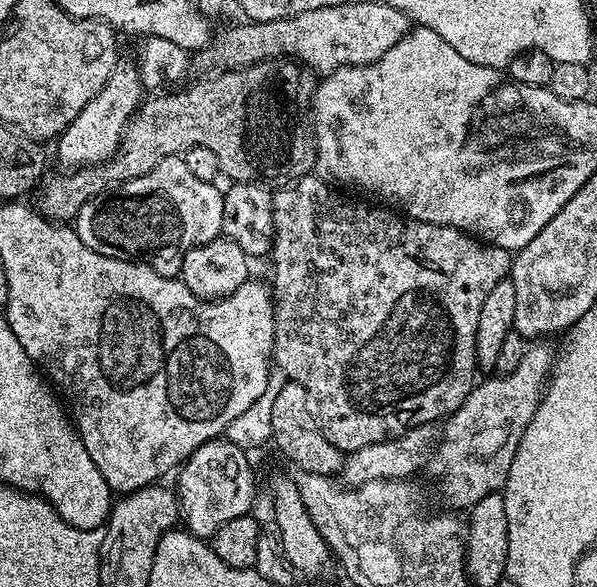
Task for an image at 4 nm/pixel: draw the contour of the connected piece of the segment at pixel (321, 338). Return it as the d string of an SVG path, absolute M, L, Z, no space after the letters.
M307 175L298 181L291 181L273 190L272 219L274 220L274 352L272 361L287 374L289 380L300 383L308 392L316 406L318 424L322 426L328 443L332 443L343 454L355 453L360 447L372 443L393 441L404 435L412 427L420 427L441 422L455 413L468 399L476 384L476 323L480 316L480 306L496 283L507 278L512 264L511 250L487 245L477 236L453 229L451 225L433 225L417 221L390 207L377 204L365 205L362 201L345 201L327 182L317 175Z

